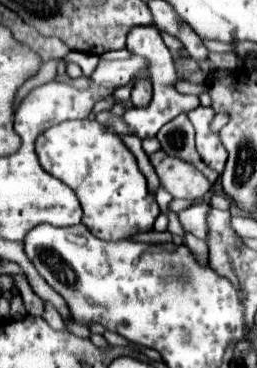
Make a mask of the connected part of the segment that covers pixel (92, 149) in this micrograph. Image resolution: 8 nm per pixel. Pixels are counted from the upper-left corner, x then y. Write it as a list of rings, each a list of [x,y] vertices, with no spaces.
[[[97,121],[59,123],[37,139],[37,157],[41,167],[69,185],[83,207],[83,225],[99,239],[129,239],[135,231],[153,229],[155,217],[161,213],[155,197],[147,191],[145,175],[137,167],[135,155],[121,139]]]

